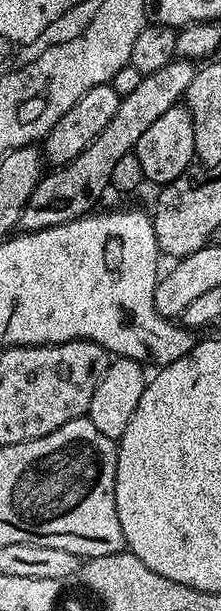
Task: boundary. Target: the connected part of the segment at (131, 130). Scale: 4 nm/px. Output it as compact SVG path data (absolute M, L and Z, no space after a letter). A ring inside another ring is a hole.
M176 57L173 61L163 64L156 72L142 74L136 89L122 97L115 116L111 116L111 124L99 132L99 136L75 160L66 166L50 169L42 177L40 184L31 192L31 200L27 200L27 208L17 221L22 231L55 228L59 224L67 224L76 218L84 218L94 209L93 206L105 190L110 189L109 181L115 164L123 156L134 153L139 144L139 136L167 112L167 108L178 105L184 99L187 88L191 88L191 80L195 80L198 67L188 58Z

